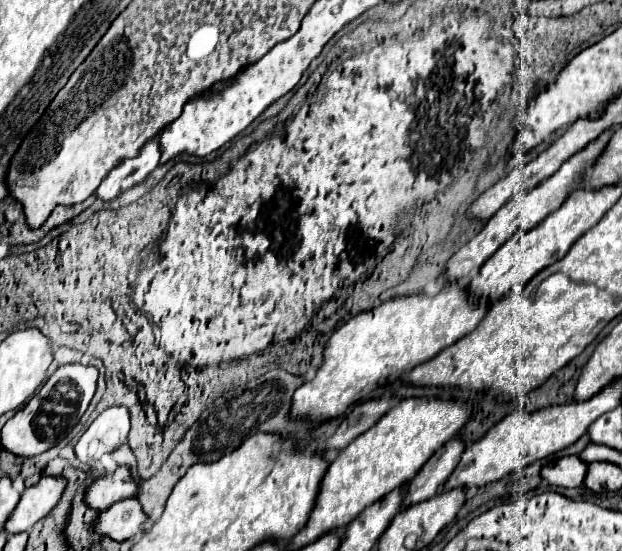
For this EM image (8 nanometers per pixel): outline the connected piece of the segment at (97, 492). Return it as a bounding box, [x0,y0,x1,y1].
[85,466,139,510]

